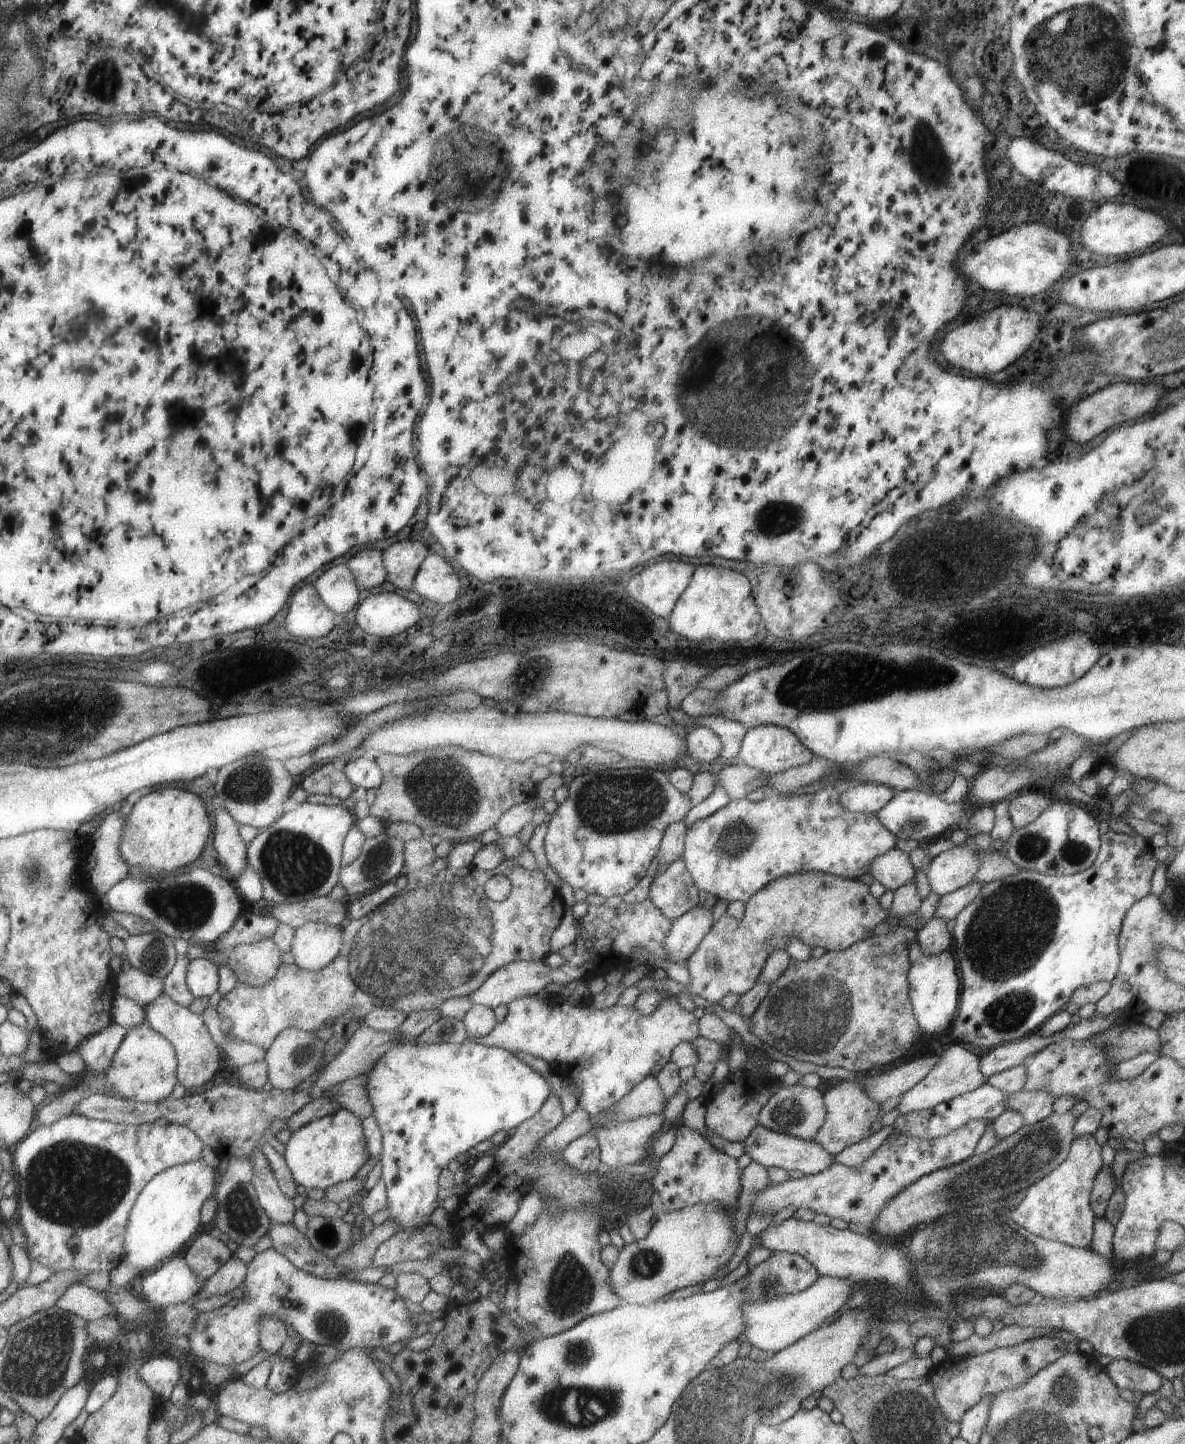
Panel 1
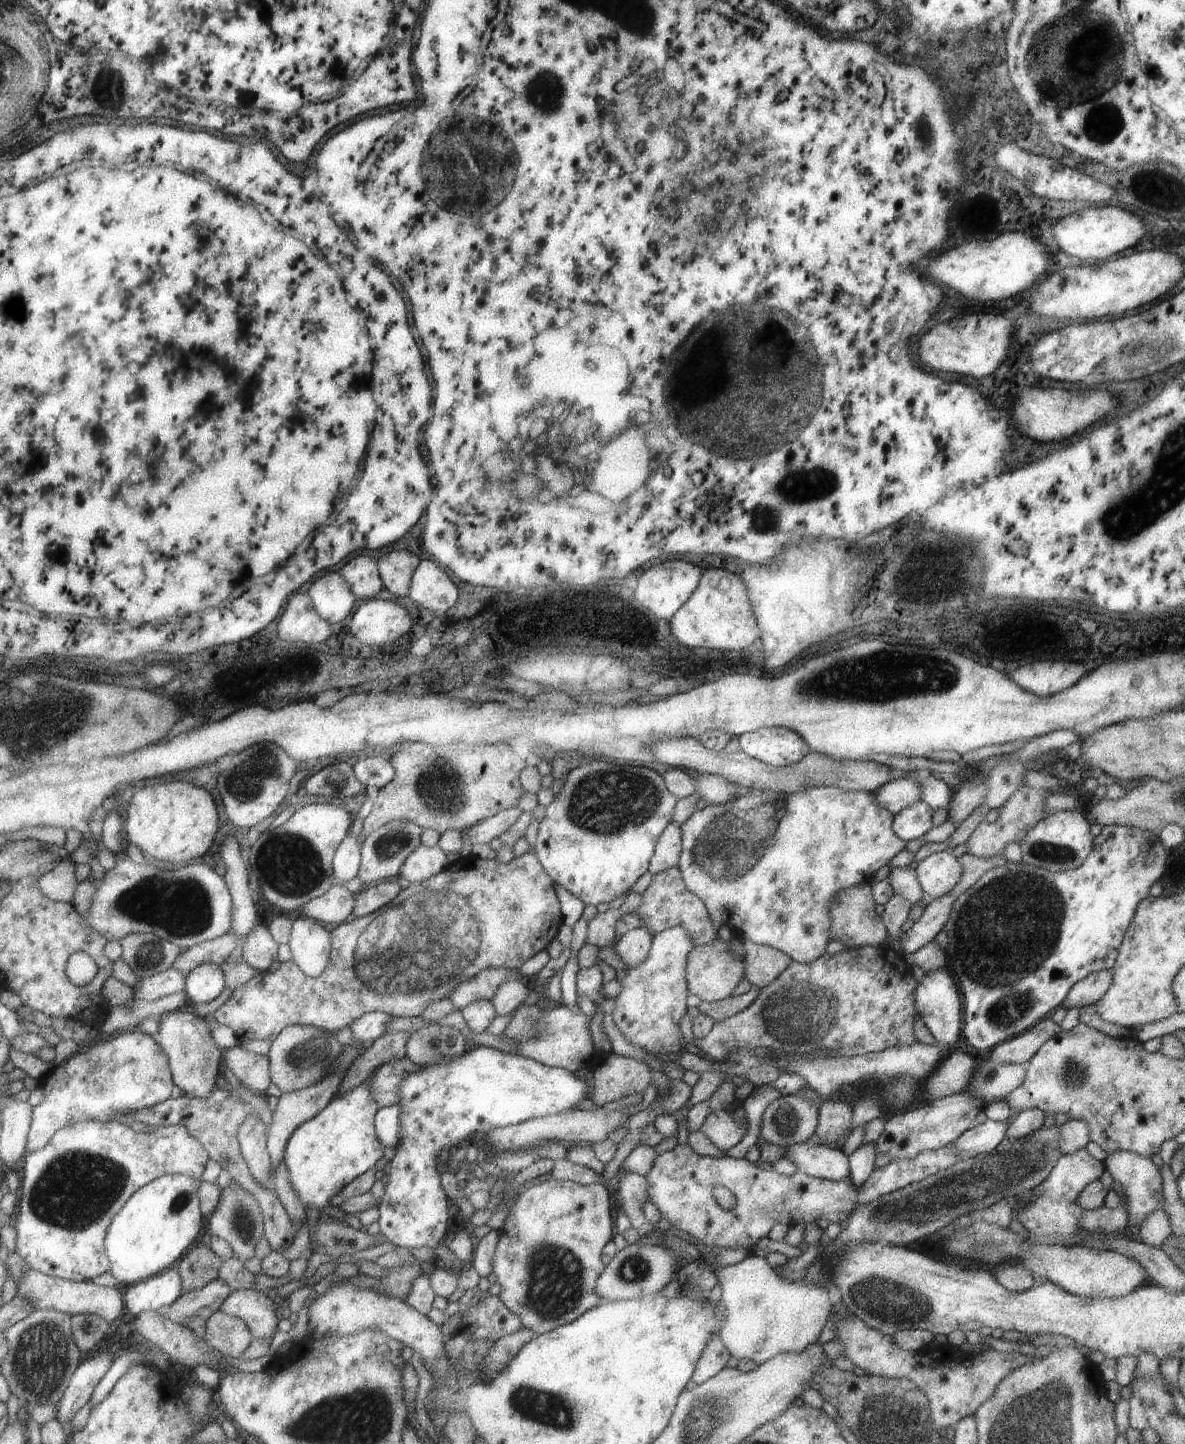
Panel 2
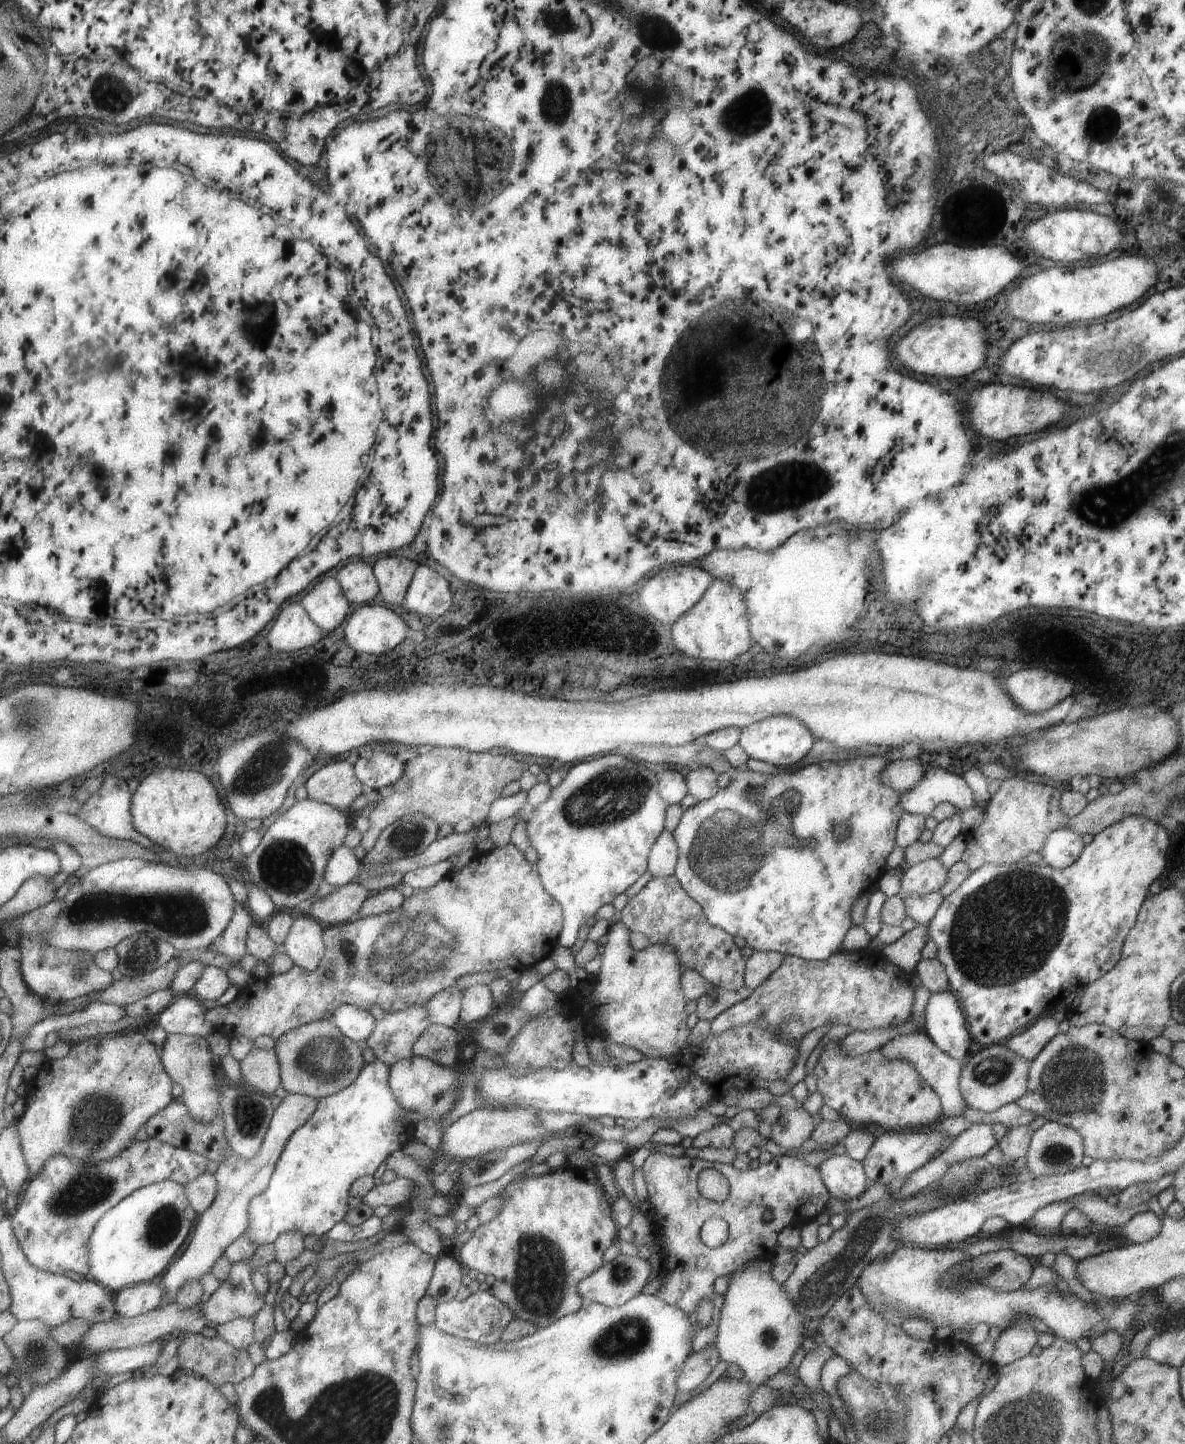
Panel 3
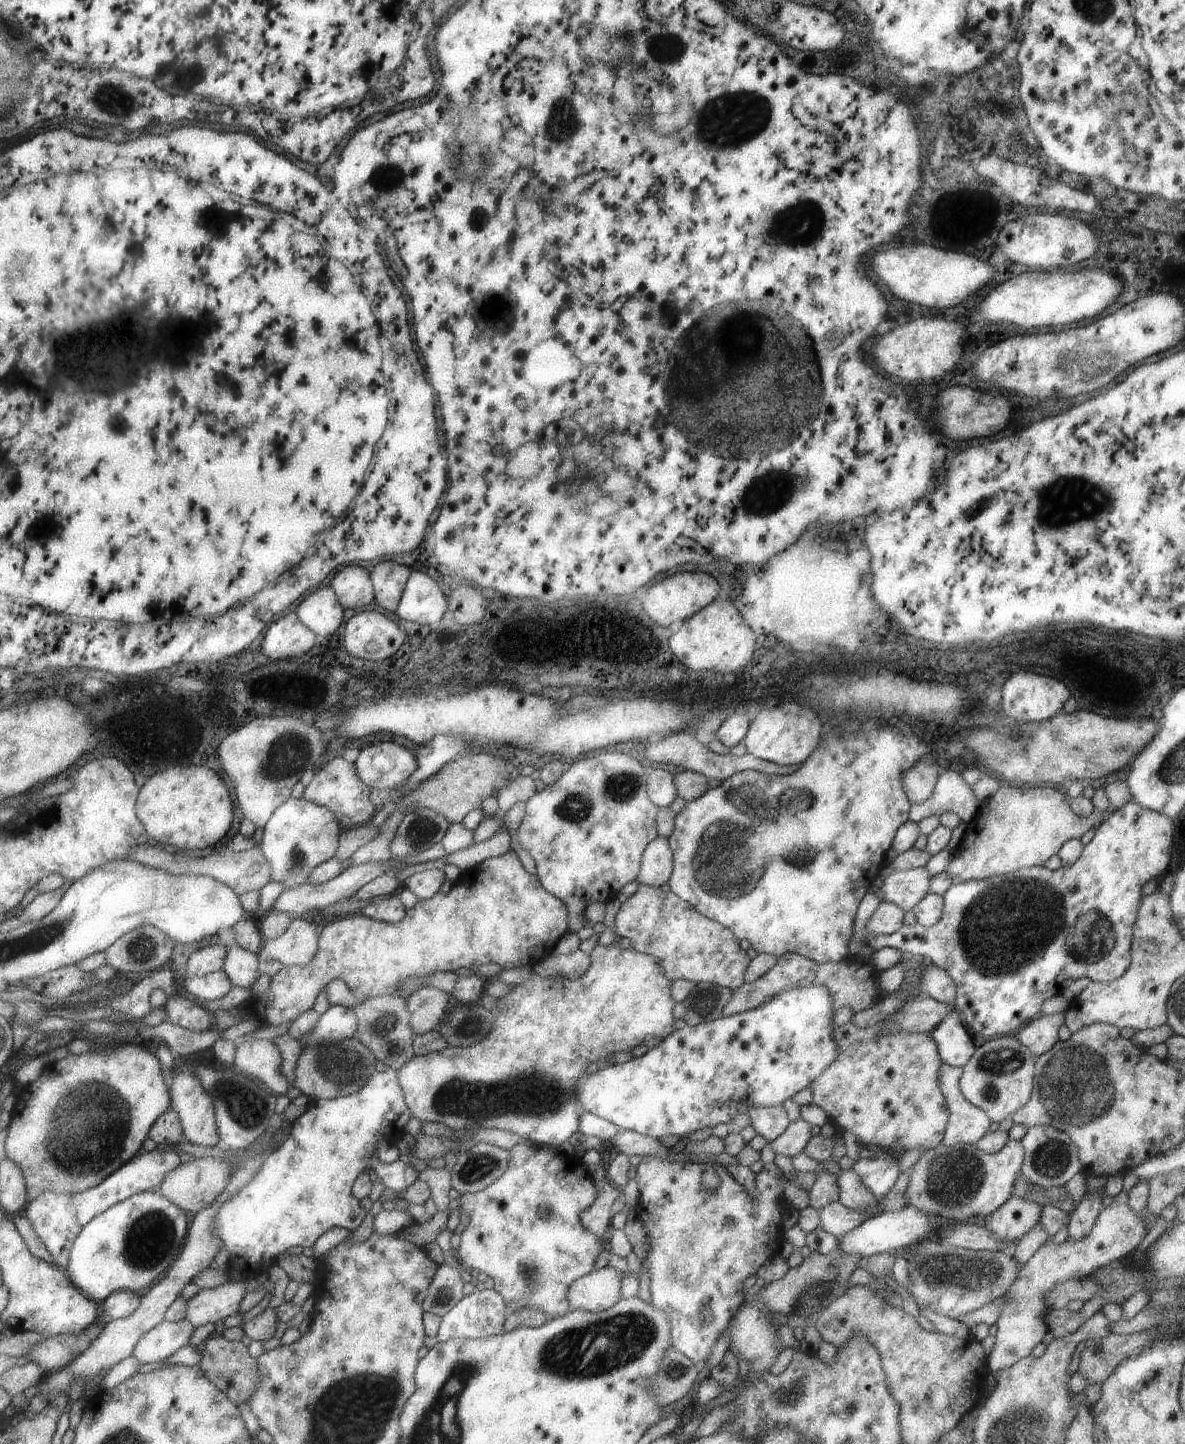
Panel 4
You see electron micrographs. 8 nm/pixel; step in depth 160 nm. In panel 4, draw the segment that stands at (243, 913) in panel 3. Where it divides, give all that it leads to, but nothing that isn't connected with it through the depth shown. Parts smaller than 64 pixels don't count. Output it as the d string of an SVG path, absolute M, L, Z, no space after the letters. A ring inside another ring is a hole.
M237 941L227 946L227 956L224 969L227 971L232 984L252 990L257 980L260 956L253 951L243 948Z

